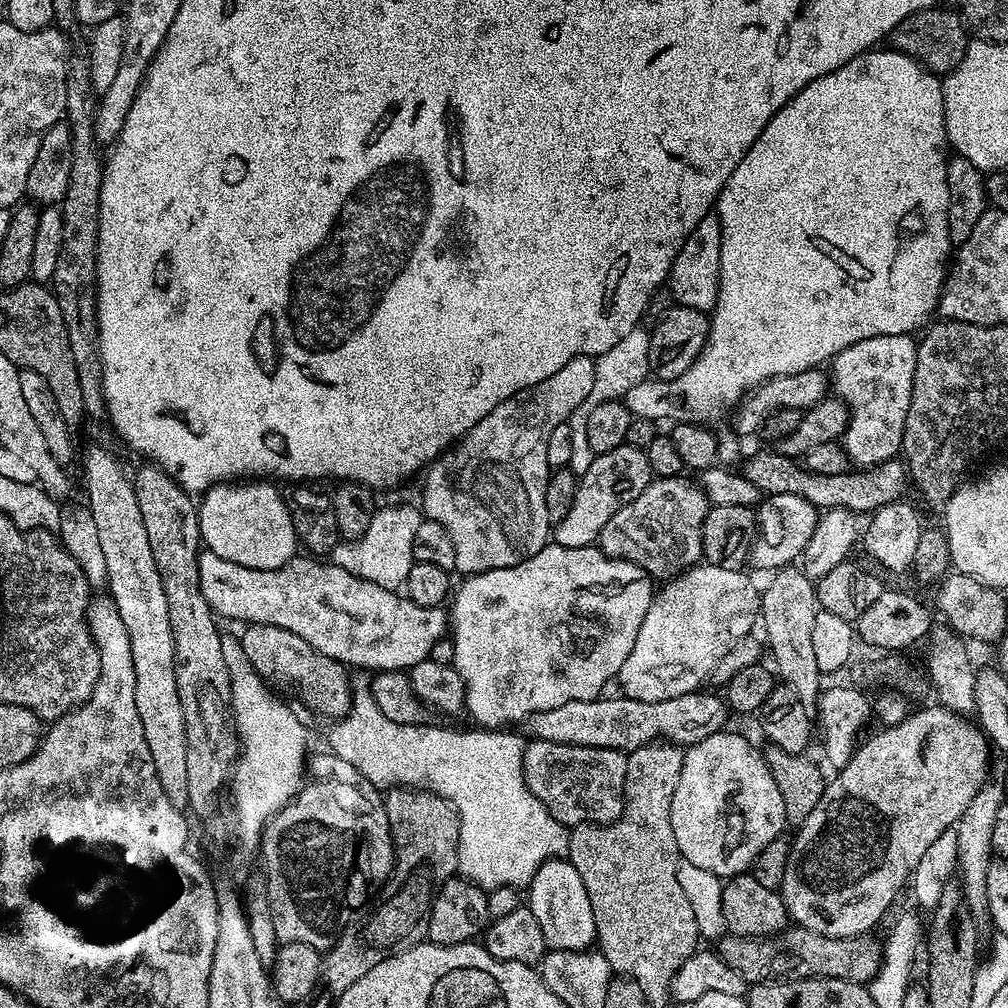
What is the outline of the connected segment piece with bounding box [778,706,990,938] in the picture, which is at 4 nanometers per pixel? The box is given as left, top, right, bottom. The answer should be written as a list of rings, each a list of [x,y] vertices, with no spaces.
[[[943,706],[935,707],[924,708],[921,712],[913,711],[902,722],[881,727],[879,729],[881,732],[877,736],[870,737],[865,744],[863,741],[847,757],[844,767],[835,773],[836,777],[833,780],[831,777],[827,781],[818,806],[814,806],[814,810],[810,810],[808,817],[799,825],[800,833],[791,841],[791,852],[785,866],[784,880],[781,881],[778,889],[784,898],[784,905],[788,908],[788,915],[793,925],[805,928],[807,932],[826,934],[830,938],[850,938],[871,933],[873,931],[871,928],[887,914],[888,907],[895,902],[896,895],[903,888],[905,891],[910,877],[920,867],[922,854],[926,854],[926,849],[938,839],[938,834],[949,831],[959,821],[966,806],[970,806],[970,798],[974,798],[974,794],[978,794],[978,790],[985,780],[989,779],[988,748],[990,749],[990,740],[988,736],[971,719],[965,718],[961,713],[952,712]]]

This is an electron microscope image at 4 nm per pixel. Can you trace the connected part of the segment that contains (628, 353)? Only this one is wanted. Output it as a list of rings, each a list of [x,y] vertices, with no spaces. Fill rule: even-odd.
[[[637,326],[630,333],[626,334],[617,346],[604,351],[600,356],[595,357],[595,380],[593,389],[586,398],[586,402],[576,407],[570,414],[567,424],[571,430],[571,462],[569,468],[577,476],[583,473],[584,462],[592,460],[596,453],[590,446],[590,438],[587,433],[587,423],[590,420],[591,411],[602,402],[621,399],[626,393],[642,383],[645,383],[650,376],[649,366],[649,338],[651,333],[642,326]]]

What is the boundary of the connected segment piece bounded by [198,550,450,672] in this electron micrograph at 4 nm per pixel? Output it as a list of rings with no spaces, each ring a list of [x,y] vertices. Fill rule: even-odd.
[[[207,550],[201,551],[199,558],[200,589],[217,617],[294,630],[294,634],[298,634],[298,638],[306,638],[314,650],[341,660],[353,669],[372,668],[382,672],[410,670],[418,662],[431,657],[434,642],[445,639],[450,628],[450,616],[448,612],[444,613],[443,607],[423,608],[409,600],[407,595],[400,593],[399,596],[383,588],[375,579],[356,576],[341,565],[339,568],[336,564],[323,564],[320,558],[293,558],[282,567],[270,570],[248,568],[226,558],[218,558],[218,554]]]

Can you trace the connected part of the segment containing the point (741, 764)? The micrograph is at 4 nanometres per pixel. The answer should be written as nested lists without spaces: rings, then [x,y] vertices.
[[[728,731],[716,732],[685,751],[682,774],[670,808],[674,838],[680,847],[681,857],[687,863],[702,866],[702,870],[710,870],[721,878],[747,873],[763,848],[785,835],[784,827],[789,823],[786,806],[782,802],[782,790],[778,790],[778,782],[774,782],[774,774],[764,761],[763,751],[759,747],[756,749],[746,737],[735,736]]]

